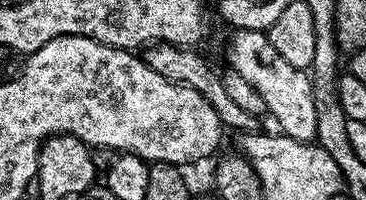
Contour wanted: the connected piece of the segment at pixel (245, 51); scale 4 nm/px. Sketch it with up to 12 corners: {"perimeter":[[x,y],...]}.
{"perimeter":[[237,30],[226,54],[289,138],[313,143],[316,103],[269,33]]}

